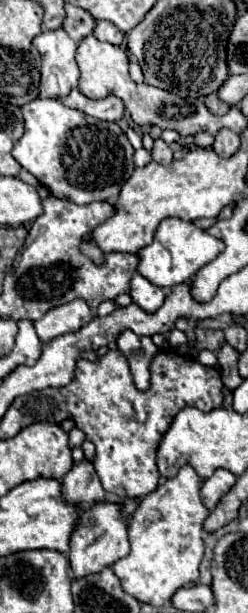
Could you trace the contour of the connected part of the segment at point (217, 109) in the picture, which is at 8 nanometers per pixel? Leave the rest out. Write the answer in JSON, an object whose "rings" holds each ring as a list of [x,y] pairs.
{"rings":[[[210,93],[210,95],[204,97],[204,105],[206,105],[214,115],[224,115],[224,113],[230,109],[230,107],[224,107],[224,103],[220,103],[220,99],[216,99],[214,93]]]}

